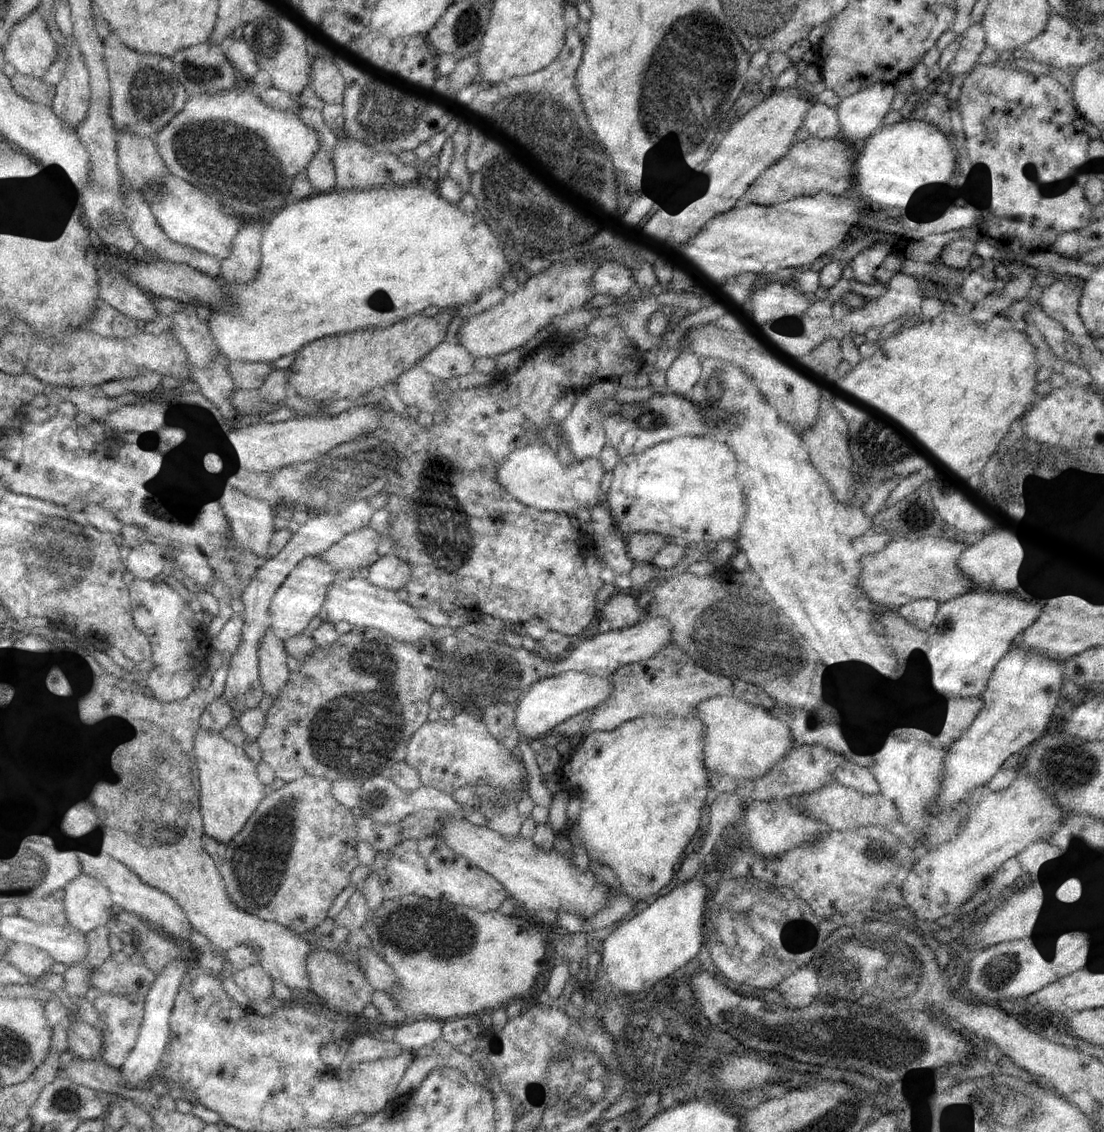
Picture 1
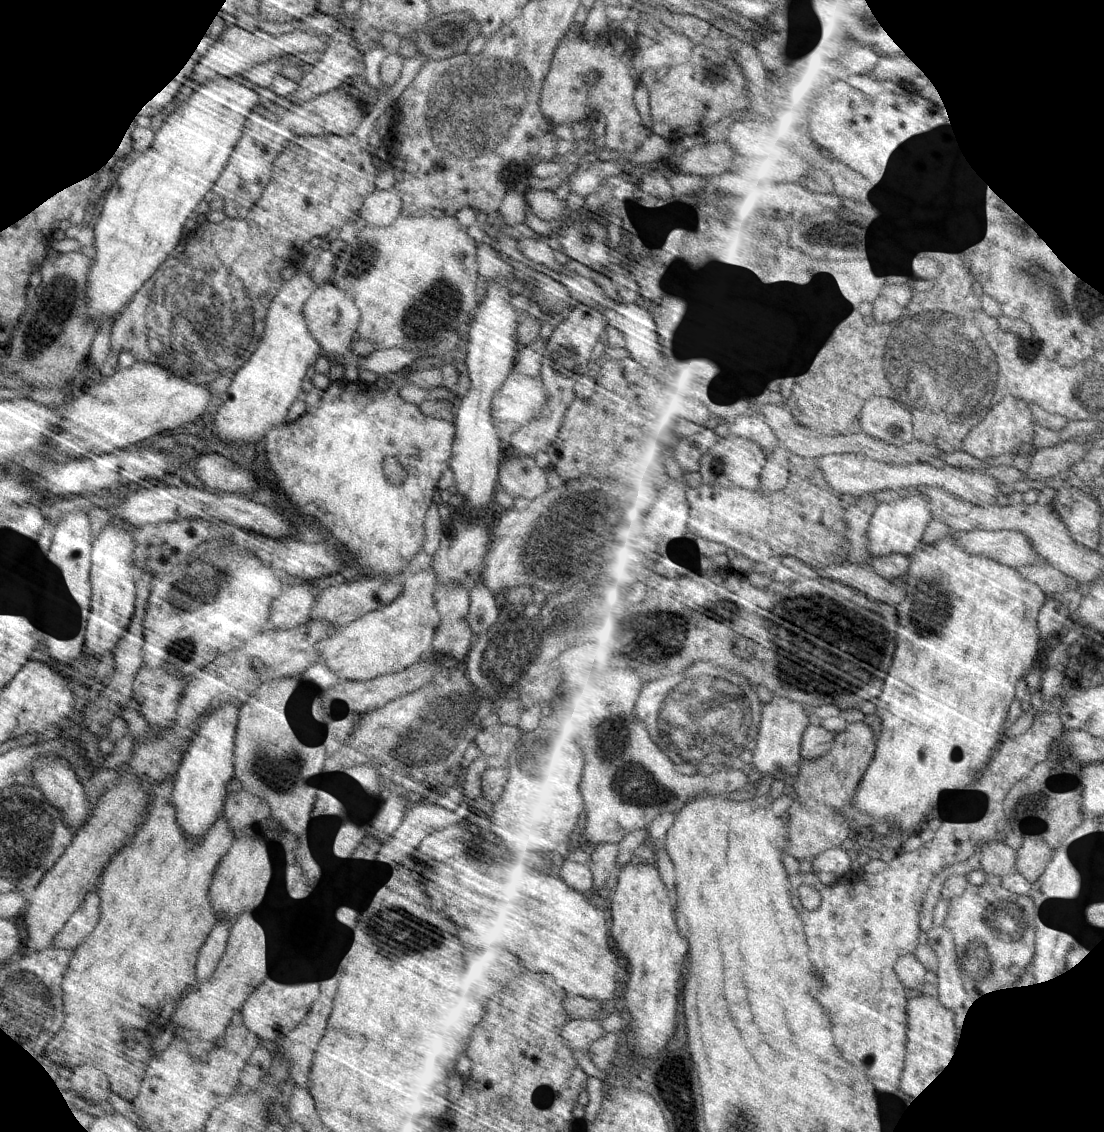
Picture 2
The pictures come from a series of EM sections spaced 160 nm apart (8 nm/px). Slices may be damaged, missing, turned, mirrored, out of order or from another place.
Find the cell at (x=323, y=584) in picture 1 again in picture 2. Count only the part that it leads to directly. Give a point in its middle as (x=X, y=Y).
(x=731, y=461)

